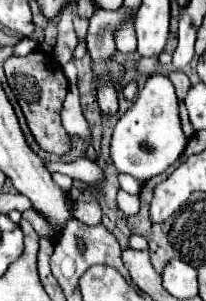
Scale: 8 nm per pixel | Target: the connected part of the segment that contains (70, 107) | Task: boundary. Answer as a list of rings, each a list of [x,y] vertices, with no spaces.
[[[70,60],[67,65],[63,65],[65,77],[69,79],[69,93],[63,105],[63,127],[69,135],[77,135],[81,139],[85,139],[87,143],[91,141],[91,131],[87,121],[83,119],[81,107],[79,107],[79,89],[77,89],[77,69]]]

